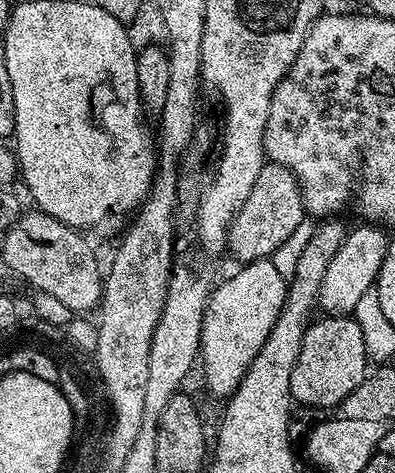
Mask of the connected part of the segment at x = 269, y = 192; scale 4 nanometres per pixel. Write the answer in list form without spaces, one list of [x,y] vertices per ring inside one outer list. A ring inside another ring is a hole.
[[[264,163],[261,174],[257,174],[257,182],[253,182],[253,190],[249,190],[241,210],[237,210],[233,222],[227,227],[227,252],[235,255],[243,264],[266,260],[303,223],[305,209],[297,178],[285,166]]]

